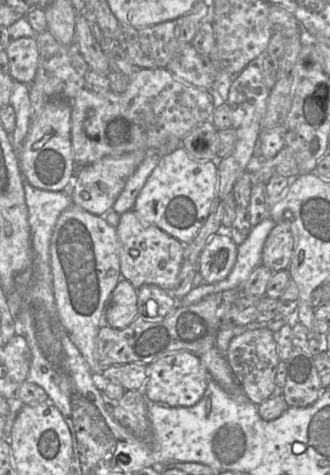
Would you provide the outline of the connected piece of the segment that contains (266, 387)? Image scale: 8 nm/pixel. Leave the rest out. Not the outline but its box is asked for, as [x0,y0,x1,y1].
[226,326,280,406]

